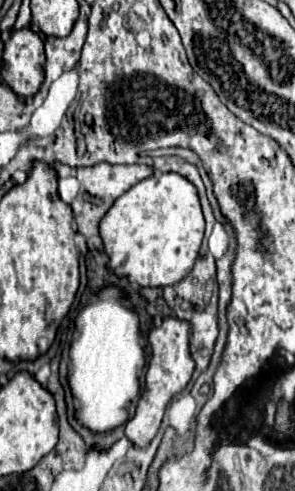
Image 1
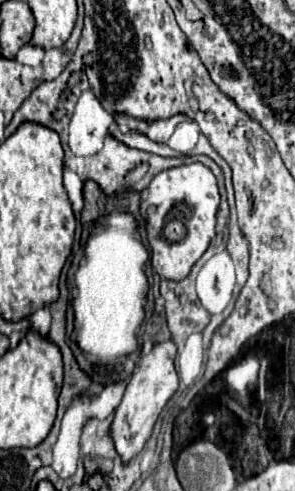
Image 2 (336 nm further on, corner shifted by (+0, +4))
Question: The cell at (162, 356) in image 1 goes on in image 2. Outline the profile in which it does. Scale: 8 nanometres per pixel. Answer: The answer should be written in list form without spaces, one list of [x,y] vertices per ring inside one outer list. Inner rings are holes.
[[[171,340],[155,344],[153,350],[141,358],[137,370],[133,372],[133,376],[125,388],[123,400],[117,406],[113,422],[111,422],[111,438],[113,438],[117,454],[121,456],[121,460],[125,464],[145,448],[145,442],[149,440],[161,410],[165,408],[169,398],[177,392],[179,378],[177,378],[175,366],[173,366],[175,354],[177,354],[177,346]]]

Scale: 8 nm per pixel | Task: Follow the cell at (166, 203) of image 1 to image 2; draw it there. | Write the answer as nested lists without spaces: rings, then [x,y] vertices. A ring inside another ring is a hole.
[[[183,164],[157,174],[147,188],[141,202],[141,216],[147,220],[147,234],[151,246],[151,264],[161,278],[180,281],[191,272],[193,264],[205,254],[211,240],[215,238],[215,222],[219,208],[219,188],[213,172],[205,164]],[[169,220],[181,220],[187,226],[187,236],[181,242],[167,242],[161,236],[163,226]]]

